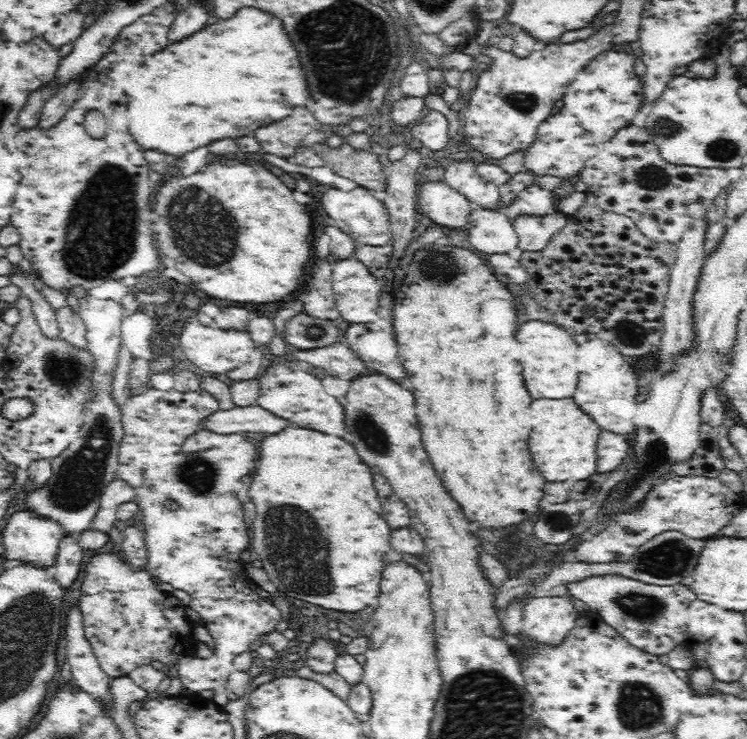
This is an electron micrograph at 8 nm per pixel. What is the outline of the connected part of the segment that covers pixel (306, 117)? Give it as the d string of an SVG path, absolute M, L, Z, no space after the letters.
M292 106L290 112L278 124L260 126L254 134L260 142L260 150L286 158L295 146L325 142L325 132L321 122L314 120L304 106Z

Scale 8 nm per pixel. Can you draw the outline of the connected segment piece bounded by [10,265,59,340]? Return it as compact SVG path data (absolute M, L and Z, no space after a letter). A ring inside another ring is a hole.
M18 265L14 266L12 274L14 275L10 277L11 282L17 284L22 293L31 301L32 318L34 318L34 323L36 323L41 337L46 340L56 340L59 330L55 313L49 303L45 301L42 293L34 287L32 283L34 275L22 275L28 273L21 271Z

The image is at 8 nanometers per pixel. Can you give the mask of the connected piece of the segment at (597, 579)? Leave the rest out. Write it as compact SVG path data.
M606 574L589 577L568 586L570 594L575 598L586 602L604 624L616 631L616 634L628 644L650 655L668 654L674 647L681 646L685 638L686 605L696 599L694 591L689 585L676 582L676 584L662 585L642 582L632 578L625 578L619 574Z

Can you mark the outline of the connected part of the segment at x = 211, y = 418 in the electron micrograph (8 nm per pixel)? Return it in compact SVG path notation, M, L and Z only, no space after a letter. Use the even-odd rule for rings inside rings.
M258 405L232 406L220 408L199 418L204 429L220 433L267 432L271 433L286 426L289 422L272 416Z

